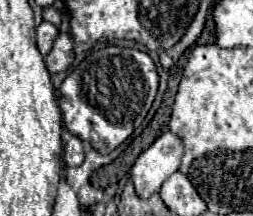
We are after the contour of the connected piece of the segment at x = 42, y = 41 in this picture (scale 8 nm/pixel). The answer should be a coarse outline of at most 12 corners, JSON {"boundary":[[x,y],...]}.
{"boundary":[[51,22],[37,26],[37,48],[49,54],[57,28]]}

